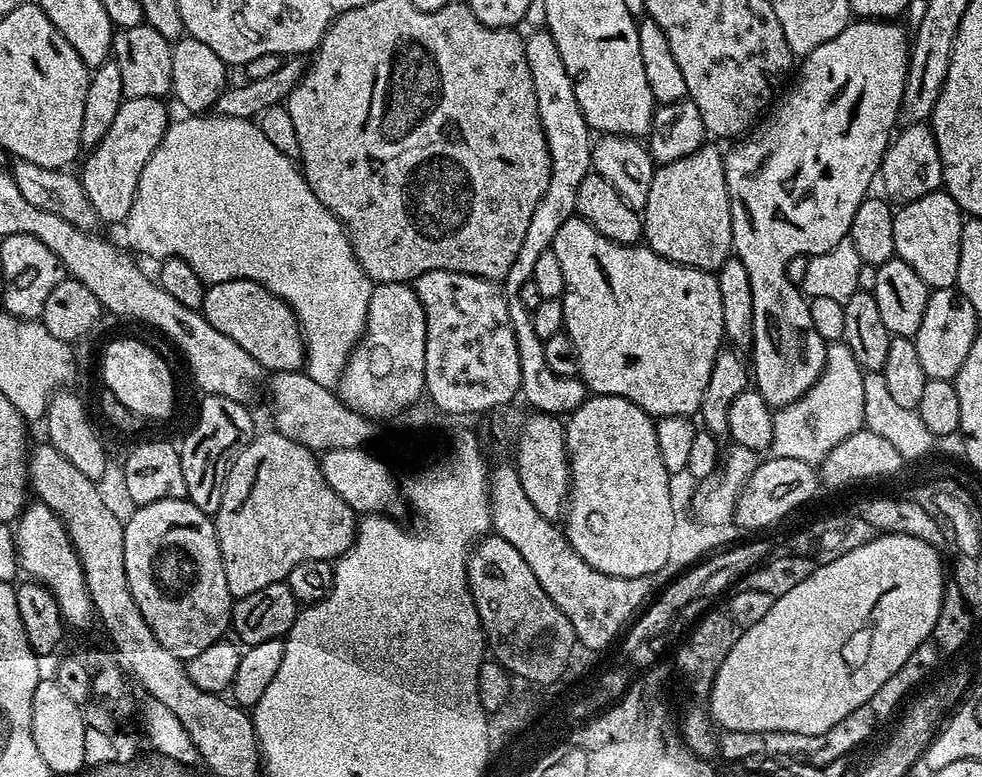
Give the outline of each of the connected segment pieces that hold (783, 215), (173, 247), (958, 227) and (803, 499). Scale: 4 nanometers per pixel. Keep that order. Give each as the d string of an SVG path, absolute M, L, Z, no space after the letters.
M860 18L855 22L848 23L842 30L842 34L838 34L838 38L830 38L830 42L822 42L822 46L818 46L818 50L810 50L810 54L803 57L795 69L794 79L791 81L792 89L788 93L785 91L775 101L771 111L737 143L741 144L737 148L730 149L724 156L724 177L726 178L726 190L730 194L730 214L732 215L732 250L742 262L742 266L746 266L746 274L750 274L750 294L754 294L754 334L750 349L750 372L754 377L755 391L762 394L768 407L773 410L784 408L787 404L801 400L806 394L806 390L810 390L810 386L814 386L814 382L818 382L818 378L824 372L824 363L828 357L828 344L814 328L809 301L806 299L805 293L794 282L790 282L788 263L790 258L795 256L811 257L830 251L832 247L838 245L838 242L849 238L848 231L854 222L854 210L858 210L858 206L869 195L868 187L877 179L884 152L892 141L894 129L900 119L902 90L906 86L906 74L908 73L910 36L909 33L904 33L902 25L896 23L900 22L893 22L891 19Z
M188 114L183 118L185 120L173 119L169 123L162 142L154 150L154 154L148 159L138 178L134 206L130 206L130 214L122 221L122 229L124 228L129 242L132 243L131 251L141 257L142 255L153 256L153 261L156 262L166 260L169 256L182 258L182 262L188 263L190 270L194 270L200 281L206 286L231 280L253 280L266 290L273 292L278 298L285 300L294 310L296 321L300 324L306 349L308 376L314 378L314 382L318 382L323 388L335 389L340 383L340 375L344 372L353 348L360 343L364 327L368 325L370 294L374 287L374 281L364 273L362 266L356 261L356 255L351 242L348 241L344 225L334 214L330 214L330 210L326 210L326 206L322 206L322 202L318 202L318 198L314 198L314 190L310 190L310 186L305 182L304 173L298 167L297 161L291 156L282 154L282 150L277 150L266 139L266 134L262 134L259 123L215 114Z
M946 191L931 192L917 200L911 200L908 204L900 204L894 212L894 246L896 256L922 278L922 282L927 284L929 289L951 288L958 278L958 254L962 250L962 226L965 217L960 211L960 207L950 198Z
M772 456L764 459L756 464L754 474L750 474L744 489L740 491L740 497L736 499L734 520L744 528L768 528L776 524L783 516L790 515L799 504L806 503L816 492L818 472L813 465L798 458Z

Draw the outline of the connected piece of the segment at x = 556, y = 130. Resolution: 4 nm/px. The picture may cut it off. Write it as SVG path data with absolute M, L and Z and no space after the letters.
M547 30L529 31L524 45L526 63L530 66L530 78L534 78L534 98L538 98L538 118L542 122L546 146L550 150L550 186L546 186L542 202L534 206L530 226L526 229L526 238L522 238L522 250L518 250L518 258L514 258L514 266L510 266L510 274L506 274L502 287L506 306L510 310L510 326L514 326L514 342L518 342L518 366L522 370L520 396L529 404L529 409L564 418L578 410L578 406L582 406L590 393L584 387L583 380L576 376L556 376L554 370L546 366L544 340L532 321L534 313L526 310L526 302L522 302L520 291L527 280L532 279L538 254L551 249L554 234L558 234L562 222L576 215L578 186L582 186L582 178L586 178L592 171L594 140L586 118L578 106L578 98L574 98L572 79L570 74L566 74L566 62L562 62L562 54L558 54L558 46L554 46L552 35Z

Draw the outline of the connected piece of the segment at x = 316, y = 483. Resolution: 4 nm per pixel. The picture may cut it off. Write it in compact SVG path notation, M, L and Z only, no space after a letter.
M269 430L269 432L262 433L261 436L260 433L253 435L252 441L236 455L236 461L230 466L230 474L226 478L226 490L222 490L222 506L218 506L218 510L214 514L214 523L216 525L216 537L220 543L220 553L222 554L222 570L226 570L226 587L230 589L233 601L237 601L246 598L246 594L254 594L254 590L262 590L262 586L287 581L290 570L294 566L298 566L298 562L335 561L343 556L356 540L358 516L350 506L346 506L346 502L342 502L342 498L338 498L338 494L334 494L334 490L330 490L326 478L322 478L317 453L290 438L286 438L280 432Z

